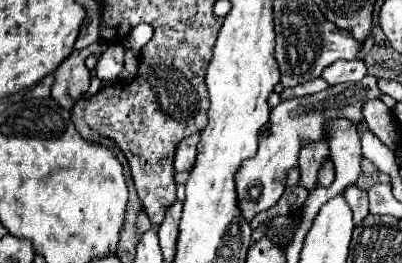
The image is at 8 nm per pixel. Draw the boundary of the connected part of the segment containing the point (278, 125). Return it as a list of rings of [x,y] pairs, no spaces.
[[[365,75],[363,81],[333,85],[315,95],[305,95],[305,97],[283,101],[281,105],[271,109],[271,127],[269,127],[271,137],[259,137],[257,155],[253,159],[243,161],[239,173],[235,175],[237,201],[239,201],[239,211],[243,213],[243,219],[251,221],[255,215],[259,215],[261,211],[267,211],[279,201],[285,189],[285,181],[287,181],[285,173],[289,167],[297,165],[301,141],[319,141],[319,139],[325,141],[327,139],[325,123],[329,123],[333,117],[347,117],[355,123],[361,123],[363,101],[375,99],[375,97],[381,97],[381,91],[377,87],[377,77]]]

